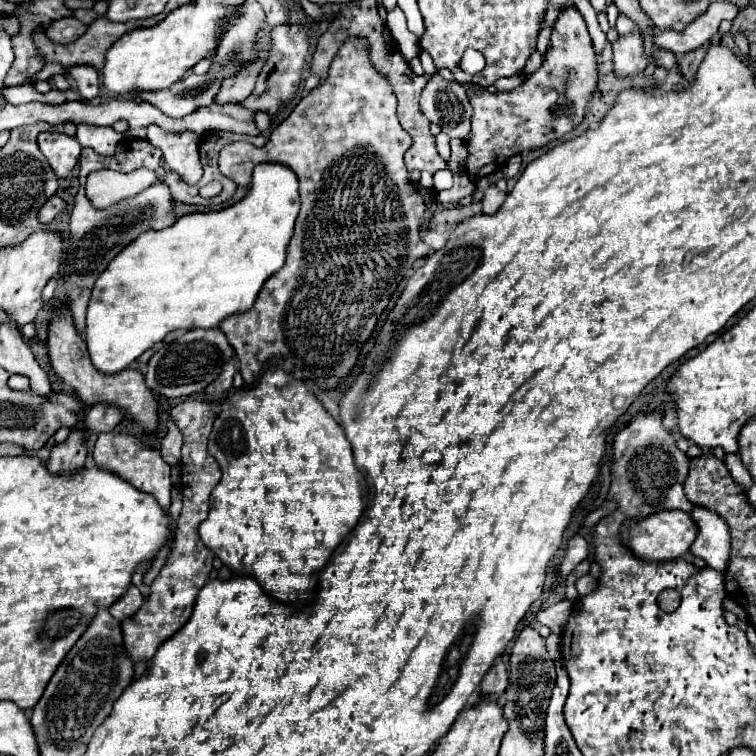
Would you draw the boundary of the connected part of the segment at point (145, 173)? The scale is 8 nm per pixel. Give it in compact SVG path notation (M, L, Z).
M135 169L131 173L117 173L117 171L97 171L91 173L85 185L89 201L97 209L105 209L121 199L135 197L147 187L155 183L155 173L149 169Z

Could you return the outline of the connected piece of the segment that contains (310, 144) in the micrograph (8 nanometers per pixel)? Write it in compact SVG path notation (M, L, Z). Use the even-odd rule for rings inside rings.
M351 37L345 41L345 45L337 51L331 67L329 67L329 73L327 73L327 79L315 87L313 91L309 91L301 103L293 109L293 113L279 125L273 129L271 137L269 137L269 143L261 149L253 147L253 145L247 145L247 143L231 143L231 145L225 145L219 153L219 171L229 177L231 181L235 181L239 187L251 187L251 173L253 173L253 167L259 165L259 163L281 163L281 165L287 165L289 169L295 171L297 179L299 179L299 195L301 195L301 213L295 221L295 231L293 231L293 237L291 237L291 243L287 245L287 259L285 259L285 265L281 267L281 271L277 271L271 279L267 279L267 283L263 285L255 305L245 311L245 313L239 313L239 315L229 315L227 319L223 319L223 323L219 325L219 329L227 335L229 343L233 345L237 357L239 357L239 373L243 375L245 383L247 385L255 385L257 379L259 379L259 373L261 373L261 367L271 359L271 357L293 357L297 361L293 361L293 367L299 367L303 371L303 379L305 381L315 381L315 387L319 389L335 389L343 383L345 377L349 377L349 373L355 369L357 365L357 359L359 359L359 351L361 351L361 345L371 337L371 333L375 331L377 323L379 323L379 317L385 313L385 309L389 307L389 299L393 297L395 289L399 287L399 283L411 273L413 269L413 263L421 257L427 257L429 253L429 247L421 241L419 237L419 231L421 231L421 225L423 223L429 223L435 209L437 209L437 193L433 189L425 189L421 187L419 183L411 183L409 179L409 171L403 163L403 155L405 151L411 147L411 135L399 125L397 121L397 115L395 115L395 109L397 109L397 97L393 93L393 87L387 83L387 77L383 77L371 63L369 59L369 43L365 37ZM297 285L299 285L299 329L297 329L297 321L295 321L295 309L293 309L293 297L297 293Z

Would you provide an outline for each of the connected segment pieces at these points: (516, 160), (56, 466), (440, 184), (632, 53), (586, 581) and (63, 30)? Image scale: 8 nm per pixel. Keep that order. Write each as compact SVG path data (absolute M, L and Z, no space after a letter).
M514 155L503 166L502 173L504 174L506 179L513 178L519 174L521 166L522 166L521 156Z
M75 427L75 429L71 429L69 437L63 443L57 443L51 449L47 469L51 473L69 473L69 471L83 469L87 453L89 451L85 447L85 431Z
M443 169L443 171L437 171L435 175L433 175L433 179L435 179L435 189L437 191L443 191L443 189L451 189L451 185L453 185L453 173L449 171L449 169Z
M619 35L617 41L613 41L613 63L613 71L617 77L631 77L643 73L645 67L651 63L651 59L643 55L643 35Z
M586 574L575 583L579 598L591 593L597 586L597 580L590 574Z
M63 17L51 23L51 27L47 29L47 37L55 43L71 43L79 39L85 31L87 31L87 25L83 25L79 19Z

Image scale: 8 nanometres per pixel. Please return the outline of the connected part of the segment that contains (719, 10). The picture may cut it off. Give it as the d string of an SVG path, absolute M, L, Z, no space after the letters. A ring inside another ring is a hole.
M711 3L707 13L703 13L691 27L685 27L683 31L659 31L653 29L655 35L655 47L663 47L667 51L689 53L699 49L703 43L707 43L719 29L719 23L723 19L733 21L739 15L741 7L735 7L733 3Z

